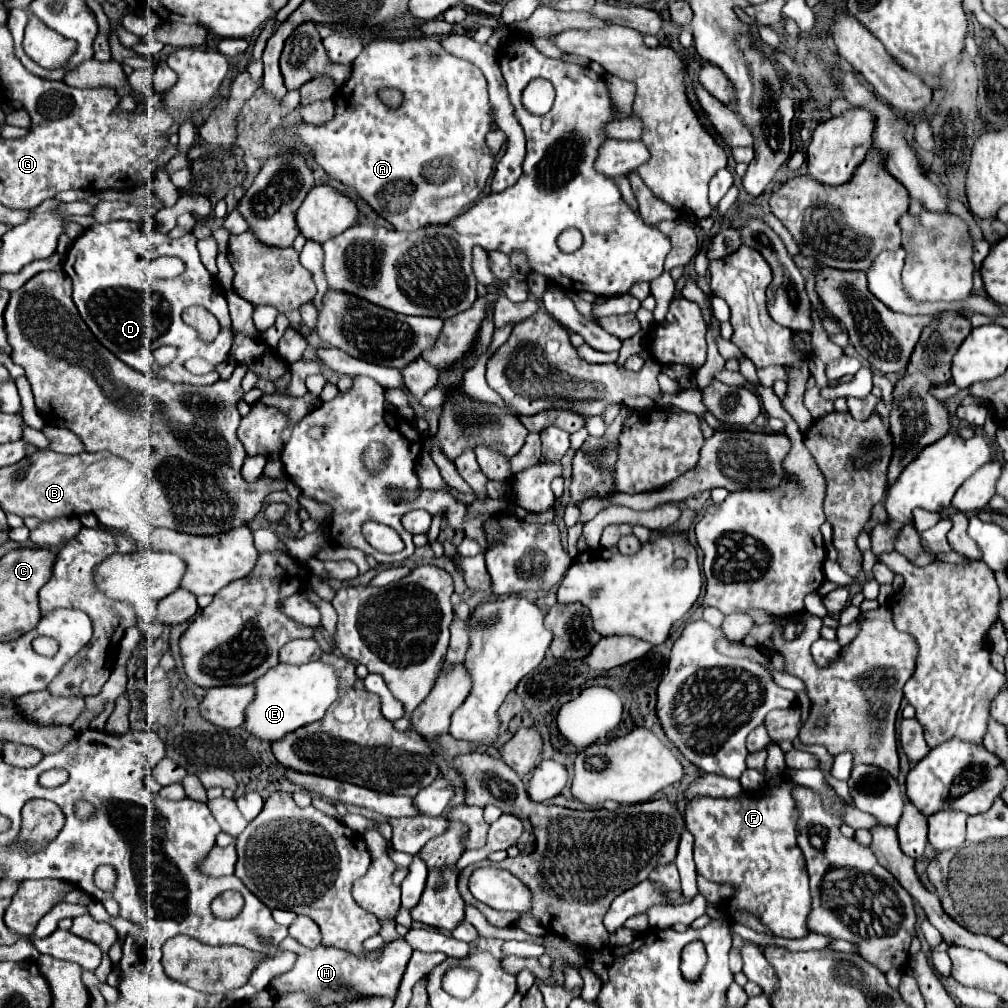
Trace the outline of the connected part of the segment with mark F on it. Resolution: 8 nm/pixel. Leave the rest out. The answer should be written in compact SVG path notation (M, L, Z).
M785 780L777 788L761 788L751 794L745 792L745 796L741 796L739 800L695 796L685 808L685 824L695 836L693 852L697 872L711 882L731 882L737 888L737 894L727 902L729 908L745 908L753 912L767 928L771 928L775 936L805 938L809 934L807 916L811 914L811 896L803 852L795 842L797 810L795 800L791 796L791 788L793 782Z

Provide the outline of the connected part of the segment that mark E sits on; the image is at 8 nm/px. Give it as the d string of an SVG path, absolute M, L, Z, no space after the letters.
M323 660L307 662L301 666L281 662L275 668L271 668L265 676L261 676L255 682L255 686L257 694L247 708L245 728L261 740L277 740L287 732L317 722L325 716L327 708L337 700L339 674L333 664L327 664Z

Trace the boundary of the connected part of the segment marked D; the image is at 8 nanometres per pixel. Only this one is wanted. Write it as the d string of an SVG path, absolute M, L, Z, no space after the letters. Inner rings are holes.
M107 222L91 226L73 242L63 262L63 270L73 280L73 302L95 338L127 366L149 376L159 376L161 368L155 364L153 352L159 346L171 344L177 346L179 354L175 362L165 368L167 380L197 386L215 384L219 380L219 374L215 370L197 376L185 370L183 364L189 358L203 358L213 366L225 360L231 348L231 318L225 294L217 280L201 264L199 252L195 248L197 238L193 234L185 234L177 240L161 234L159 240L161 242L157 246L153 236L145 234L137 222ZM157 256L179 256L185 262L187 272L175 280L145 278L143 260L151 260ZM193 304L207 308L219 320L221 332L215 340L203 342L199 338L199 332L181 320L183 310Z

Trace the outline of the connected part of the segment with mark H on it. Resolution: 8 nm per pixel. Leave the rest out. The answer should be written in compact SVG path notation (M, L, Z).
M287 936L283 942L283 950L291 950L297 954L297 960L293 964L293 968L289 972L285 972L283 976L277 976L271 986L273 990L277 990L277 994L283 992L291 992L291 990L305 990L305 992L313 992L317 996L317 1002L321 1006L327 1004L341 1004L347 994L347 988L351 986L357 994L361 996L389 996L395 998L399 984L403 980L403 974L407 970L407 962L411 958L413 948L405 942L405 940L397 940L397 942L389 942L381 948L381 958L379 960L359 960L343 950L331 948L331 946L317 946L315 950L307 950L303 948L299 942L295 942L291 936Z

